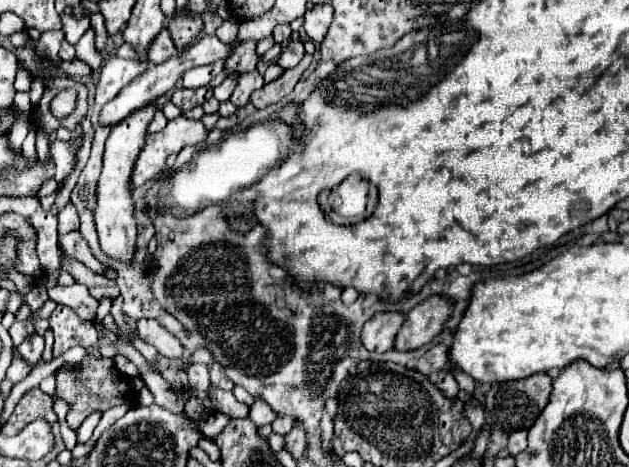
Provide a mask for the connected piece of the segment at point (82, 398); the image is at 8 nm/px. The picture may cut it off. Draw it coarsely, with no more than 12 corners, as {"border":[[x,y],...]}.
{"border":[[91,353],[57,371],[57,395],[71,403],[73,431],[113,399],[135,405],[137,391],[113,359]]}

